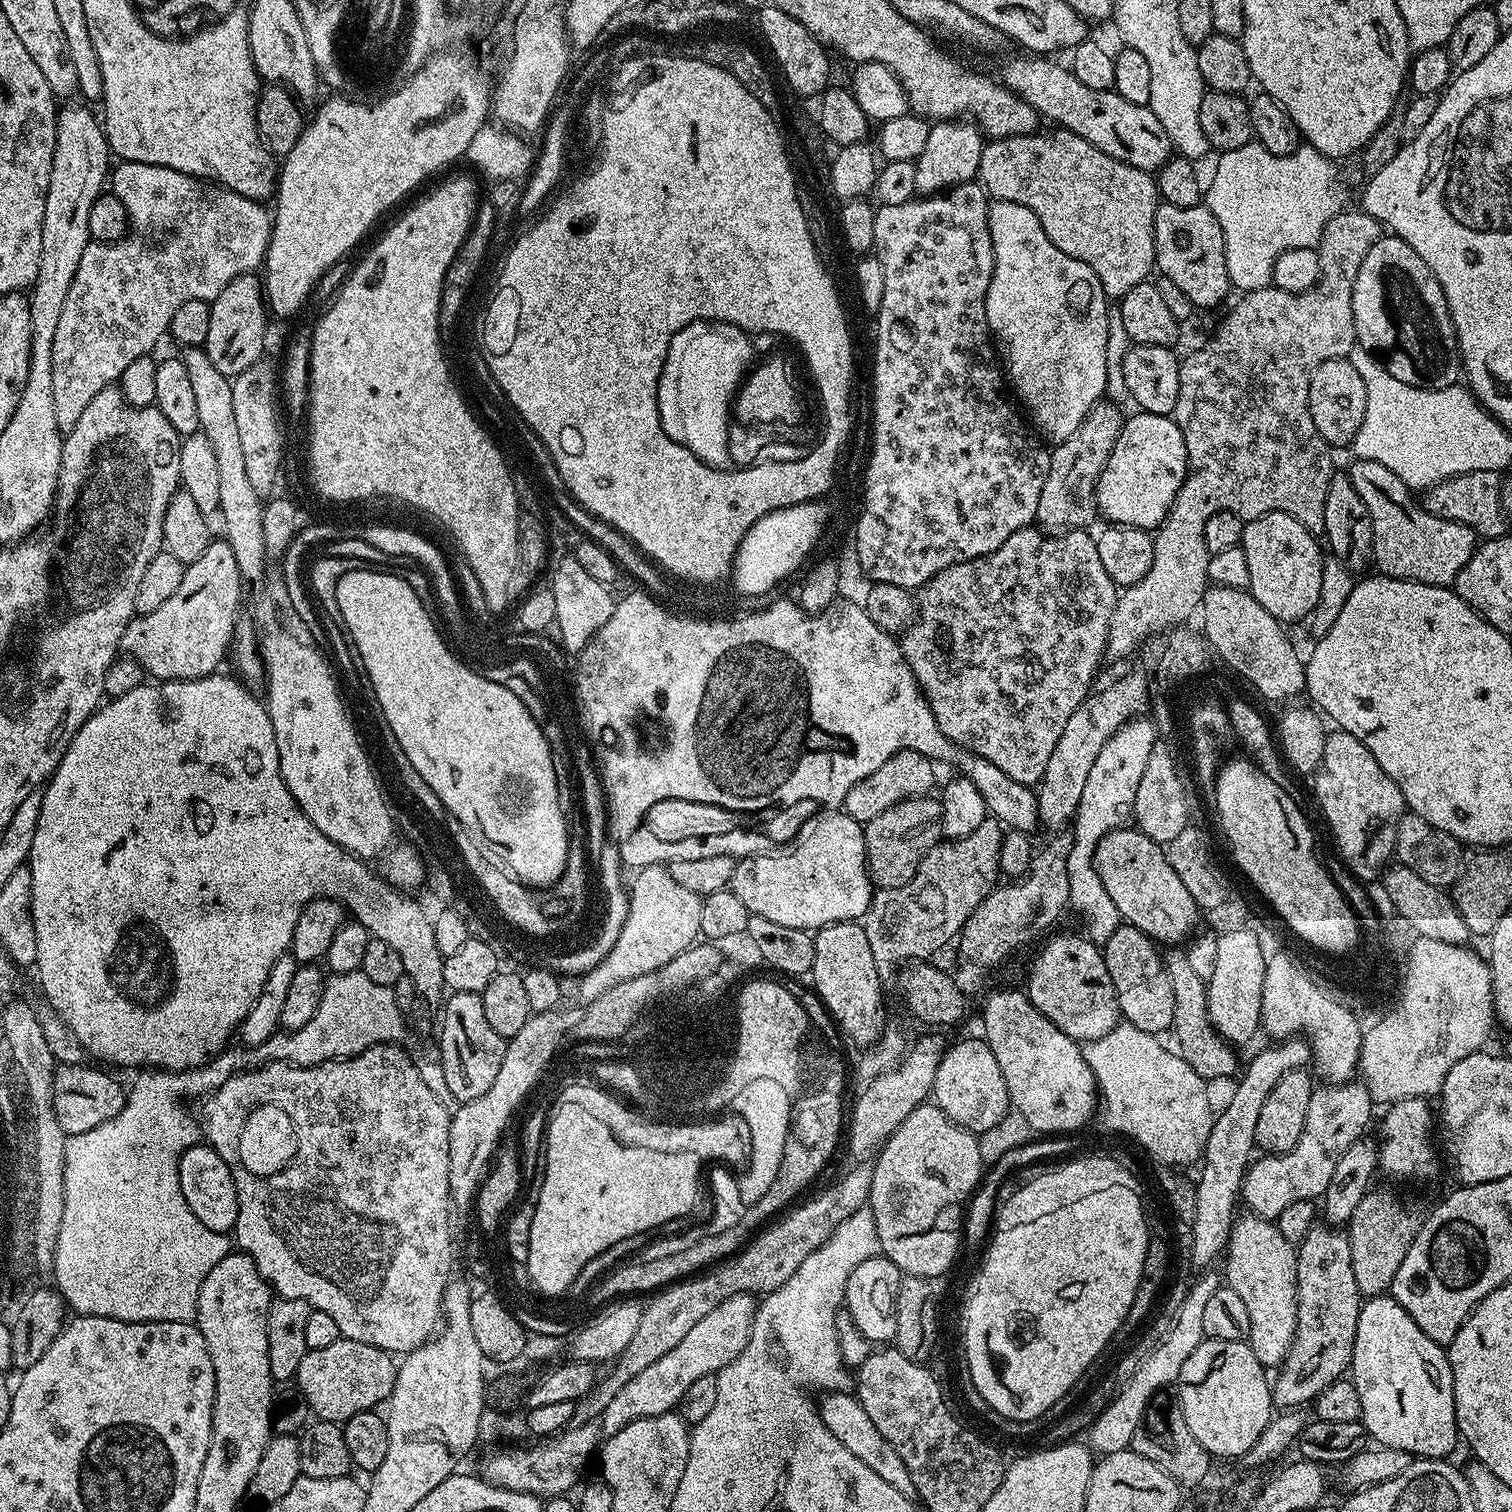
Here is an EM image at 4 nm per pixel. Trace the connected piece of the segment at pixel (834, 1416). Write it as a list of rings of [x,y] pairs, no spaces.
[[[846,1392],[821,1395],[818,1400],[818,1411],[822,1422],[826,1422],[830,1434],[834,1434],[834,1438],[838,1438],[838,1442],[842,1442],[842,1446],[846,1446],[846,1450],[850,1450],[850,1454],[858,1458],[858,1462],[866,1462],[866,1466],[870,1466],[870,1470],[874,1470],[874,1474],[878,1474],[882,1482],[894,1486],[898,1494],[909,1498],[916,1496],[916,1488],[912,1485],[912,1479],[906,1470],[906,1465],[902,1463],[902,1458],[898,1458],[898,1454],[894,1454],[894,1446],[890,1446],[890,1442],[886,1442],[886,1438],[878,1434],[878,1426],[870,1422],[870,1414],[862,1410],[855,1395]]]

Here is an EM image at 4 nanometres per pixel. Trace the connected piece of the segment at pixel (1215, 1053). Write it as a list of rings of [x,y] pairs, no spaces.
[[[1168,946],[1163,949],[1162,959],[1164,962],[1164,972],[1170,978],[1170,990],[1174,990],[1174,1022],[1172,1023],[1172,1027],[1170,1029],[1171,1035],[1176,1035],[1176,1044],[1175,1047],[1178,1049],[1179,1056],[1182,1057],[1186,1062],[1190,1064],[1197,1071],[1197,1073],[1203,1078],[1204,1081],[1213,1082],[1213,1080],[1224,1080],[1227,1076],[1235,1077],[1238,1072],[1238,1064],[1236,1068],[1236,1052],[1237,1049],[1233,1047],[1233,1045],[1229,1044],[1227,1040],[1224,1039],[1223,1036],[1217,1032],[1215,1026],[1212,1025],[1212,1019],[1210,1018],[1210,1014],[1208,1013],[1208,990],[1206,987],[1206,981],[1202,978],[1198,978],[1198,973],[1190,967],[1190,958],[1188,957],[1187,951],[1183,947],[1180,946]]]

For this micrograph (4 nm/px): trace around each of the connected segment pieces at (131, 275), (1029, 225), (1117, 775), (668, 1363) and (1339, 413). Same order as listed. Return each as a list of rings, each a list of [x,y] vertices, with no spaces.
[[[124,162],[119,165],[121,168],[113,167],[110,172],[110,192],[111,195],[117,196],[122,202],[122,206],[128,212],[128,223],[130,231],[125,235],[123,240],[115,242],[90,242],[86,246],[86,250],[82,250],[82,262],[78,262],[78,274],[74,274],[74,282],[70,282],[70,294],[66,294],[66,302],[62,306],[62,315],[58,322],[58,331],[54,333],[54,409],[57,424],[60,427],[61,433],[67,434],[70,430],[74,430],[74,422],[78,422],[78,417],[82,415],[82,410],[86,410],[86,406],[90,406],[90,398],[94,398],[94,394],[98,394],[98,390],[103,388],[111,388],[117,383],[122,374],[122,370],[126,370],[126,366],[130,366],[130,362],[134,362],[134,358],[142,358],[149,355],[153,350],[152,347],[159,342],[160,339],[165,339],[168,323],[170,318],[174,318],[174,310],[178,310],[178,306],[182,306],[182,302],[194,302],[195,300],[211,300],[218,294],[222,294],[222,290],[226,290],[226,286],[230,286],[230,282],[234,282],[234,278],[239,276],[246,276],[255,273],[257,269],[264,263],[264,256],[268,252],[268,243],[272,237],[272,216],[270,215],[263,203],[259,200],[251,200],[242,194],[230,191],[229,188],[221,188],[211,182],[197,180],[194,176],[187,176],[178,170],[170,170],[166,166],[154,166],[153,164],[139,164],[138,162]]]
[[[992,200],[988,206],[988,221],[990,242],[994,246],[994,274],[986,294],[988,330],[998,345],[1003,371],[1006,376],[1008,371],[1012,379],[1012,388],[1017,396],[1015,399],[1024,403],[1023,411],[1031,427],[1049,445],[1055,446],[1070,438],[1070,434],[1082,426],[1082,418],[1086,418],[1086,414],[1090,414],[1090,410],[1101,403],[1105,395],[1110,300],[1104,295],[1102,282],[1094,278],[1094,270],[1090,270],[1086,262],[1078,262],[1078,258],[1062,254],[1062,250],[1046,238],[1042,222],[1034,218],[1034,210],[1018,206],[1018,202]]]
[[[1133,718],[1127,724],[1121,724],[1120,729],[1106,742],[1106,746],[1102,746],[1098,758],[1094,758],[1094,762],[1090,766],[1086,778],[1086,790],[1082,790],[1082,802],[1078,806],[1074,823],[1070,828],[1072,833],[1072,849],[1068,855],[1070,904],[1073,909],[1076,907],[1080,911],[1081,918],[1088,923],[1087,939],[1097,946],[1106,943],[1110,934],[1114,934],[1114,930],[1120,927],[1122,921],[1118,906],[1114,906],[1114,902],[1110,902],[1110,894],[1106,894],[1106,890],[1098,878],[1098,870],[1094,862],[1096,847],[1103,836],[1110,834],[1116,828],[1125,827],[1133,819],[1132,811],[1134,810],[1134,798],[1138,794],[1138,782],[1142,782],[1142,770],[1146,770],[1150,750],[1156,743],[1158,743],[1158,735],[1151,719]]]
[[[746,1293],[736,1294],[719,1303],[710,1314],[706,1314],[706,1318],[700,1319],[696,1326],[687,1331],[686,1338],[674,1350],[663,1354],[658,1362],[651,1363],[646,1370],[635,1374],[630,1382],[626,1382],[626,1386],[618,1391],[610,1406],[607,1406],[598,1419],[601,1433],[605,1437],[613,1436],[631,1420],[654,1418],[673,1411],[679,1405],[682,1394],[686,1394],[686,1389],[697,1378],[711,1376],[734,1362],[734,1358],[742,1354],[750,1338],[757,1307],[757,1297]]]
[[[1347,358],[1327,360],[1314,370],[1310,378],[1310,418],[1314,418],[1318,434],[1322,434],[1324,441],[1336,450],[1347,449],[1354,442],[1358,430],[1362,430],[1362,418],[1366,418],[1366,382],[1362,382],[1362,374],[1354,370]]]

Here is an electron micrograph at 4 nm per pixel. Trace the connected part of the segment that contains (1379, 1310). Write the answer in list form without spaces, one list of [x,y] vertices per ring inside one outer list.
[[[1391,1295],[1373,1296],[1365,1299],[1360,1306],[1358,1314],[1358,1326],[1356,1327],[1356,1337],[1354,1338],[1354,1350],[1352,1351],[1352,1363],[1350,1365],[1350,1379],[1354,1387],[1358,1390],[1358,1398],[1362,1398],[1362,1414],[1360,1420],[1363,1423],[1365,1433],[1372,1436],[1377,1445],[1393,1448],[1394,1450],[1404,1450],[1414,1458],[1426,1460],[1442,1460],[1451,1457],[1451,1452],[1458,1445],[1458,1433],[1456,1431],[1456,1403],[1454,1402],[1454,1382],[1452,1381],[1452,1371],[1448,1361],[1447,1351],[1441,1345],[1434,1343],[1422,1330],[1418,1330],[1418,1322],[1398,1306],[1398,1302],[1392,1299]]]

